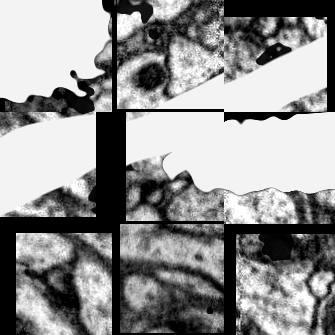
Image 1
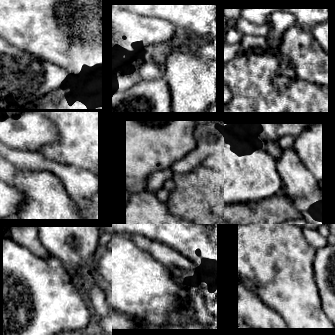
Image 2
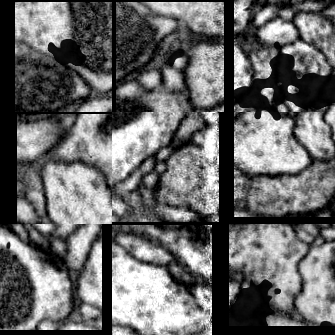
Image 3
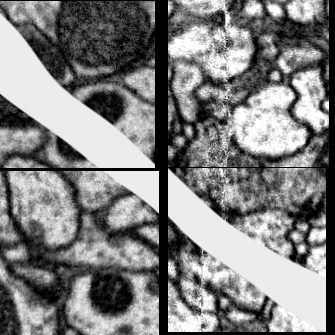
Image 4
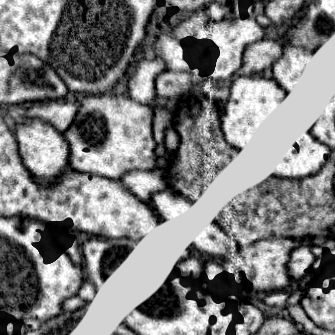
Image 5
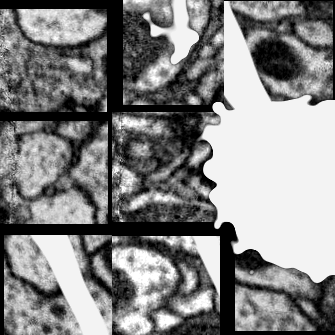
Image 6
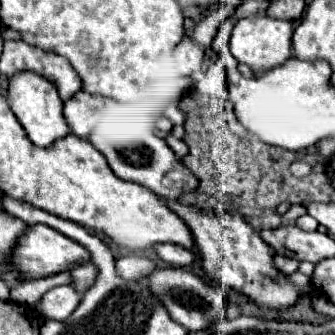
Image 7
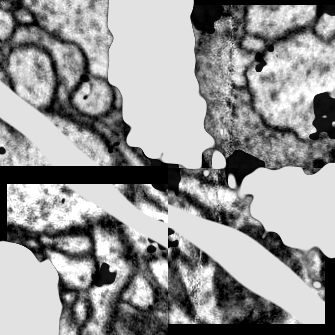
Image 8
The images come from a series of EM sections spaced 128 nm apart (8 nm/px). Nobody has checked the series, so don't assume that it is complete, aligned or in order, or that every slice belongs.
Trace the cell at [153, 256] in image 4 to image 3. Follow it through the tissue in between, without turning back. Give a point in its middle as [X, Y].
[144, 250]

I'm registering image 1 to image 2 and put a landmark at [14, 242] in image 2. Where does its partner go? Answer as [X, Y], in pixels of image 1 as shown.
[34, 272]

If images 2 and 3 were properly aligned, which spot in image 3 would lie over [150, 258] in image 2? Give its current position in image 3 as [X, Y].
[145, 265]

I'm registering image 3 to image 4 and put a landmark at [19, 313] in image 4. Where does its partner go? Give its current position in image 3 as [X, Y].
[39, 277]

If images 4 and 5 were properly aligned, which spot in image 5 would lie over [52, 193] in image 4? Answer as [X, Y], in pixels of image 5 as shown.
[60, 167]

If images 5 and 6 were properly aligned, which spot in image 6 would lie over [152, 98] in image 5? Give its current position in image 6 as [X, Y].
[196, 92]

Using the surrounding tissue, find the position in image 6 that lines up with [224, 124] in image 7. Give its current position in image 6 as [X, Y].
[2, 18]

